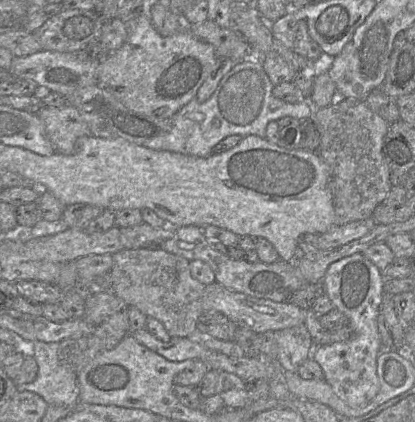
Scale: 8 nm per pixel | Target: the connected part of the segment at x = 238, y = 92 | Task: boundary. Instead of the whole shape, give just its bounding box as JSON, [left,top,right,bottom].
[144,60,314,157]

